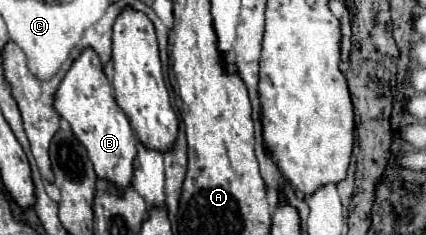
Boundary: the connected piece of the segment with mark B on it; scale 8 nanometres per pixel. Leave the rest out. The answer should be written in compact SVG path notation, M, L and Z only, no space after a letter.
M86 47L66 71L54 95L54 109L70 123L74 135L86 147L96 175L114 181L118 189L126 187L132 181L132 161L136 157L138 139L130 127L126 113L118 107L110 81L104 75L102 61L92 47Z

